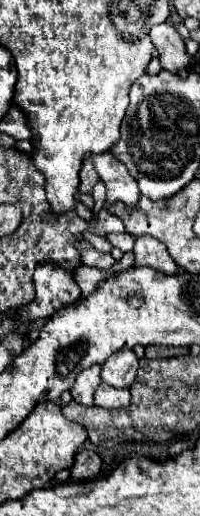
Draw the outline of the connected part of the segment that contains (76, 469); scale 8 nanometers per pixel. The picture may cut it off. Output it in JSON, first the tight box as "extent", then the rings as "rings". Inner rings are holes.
{"extent":[71,451,101,481],"rings":[[[79,451],[71,467],[71,477],[77,481],[93,479],[101,469],[101,457],[95,451]]]}

